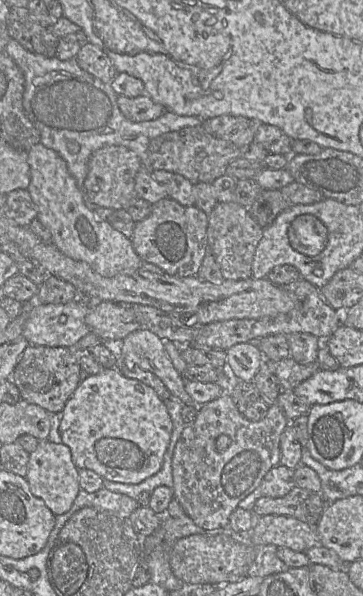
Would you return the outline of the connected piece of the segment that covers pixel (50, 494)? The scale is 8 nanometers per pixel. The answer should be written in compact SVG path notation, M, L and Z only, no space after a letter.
M49 440L39 441L37 448L29 453L25 478L31 493L42 499L55 516L69 511L81 489L78 468L72 461L69 447L63 443L54 443Z

